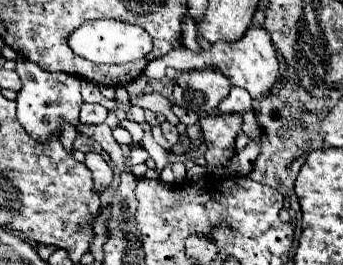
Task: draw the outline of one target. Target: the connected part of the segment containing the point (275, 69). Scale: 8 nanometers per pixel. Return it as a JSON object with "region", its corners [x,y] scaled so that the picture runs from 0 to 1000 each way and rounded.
{"region":[[[732,91],[732,106],[697,151],[633,158],[615,174],[615,189],[586,189],[580,204],[545,204],[539,174],[528,189],[516,181],[499,204],[481,204],[481,211],[434,234],[417,279],[434,302],[469,302],[469,294],[481,294],[481,257],[510,257],[510,264],[534,272],[534,264],[580,264],[580,257],[592,257],[592,242],[638,257],[668,294],[673,317],[714,332],[738,370],[755,370],[773,347],[784,347],[790,325],[802,317],[808,287],[813,287],[813,234],[802,211],[790,136],[767,98],[743,98],[743,91]]]}

